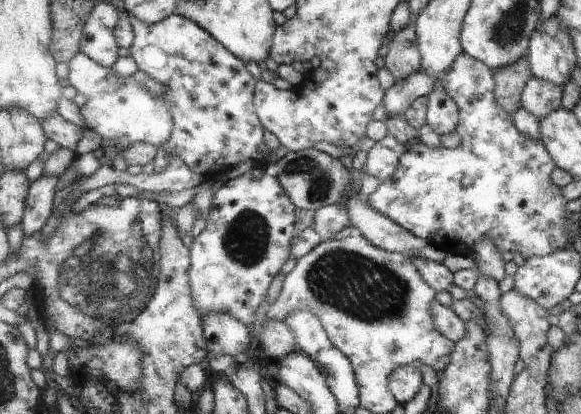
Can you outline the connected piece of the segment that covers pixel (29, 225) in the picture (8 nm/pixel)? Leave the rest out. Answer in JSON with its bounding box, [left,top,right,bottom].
[21,174,60,235]

